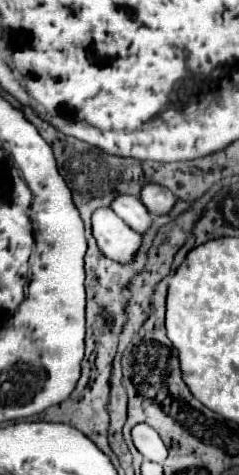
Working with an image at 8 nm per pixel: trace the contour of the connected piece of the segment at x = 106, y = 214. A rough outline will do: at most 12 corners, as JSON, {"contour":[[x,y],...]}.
{"contour":[[110,207],[94,211],[92,235],[118,263],[132,261],[140,235]]}

